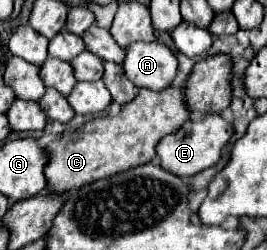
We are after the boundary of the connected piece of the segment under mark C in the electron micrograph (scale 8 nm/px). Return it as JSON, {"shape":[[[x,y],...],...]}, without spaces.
{"shape":[[[168,87],[164,91],[138,89],[134,101],[122,105],[118,117],[98,117],[84,123],[72,133],[64,133],[60,139],[52,141],[48,149],[48,163],[44,177],[48,179],[48,191],[68,193],[86,183],[114,175],[138,165],[144,165],[156,157],[156,145],[164,135],[178,131],[190,119],[188,109],[184,109],[182,87]]]}

